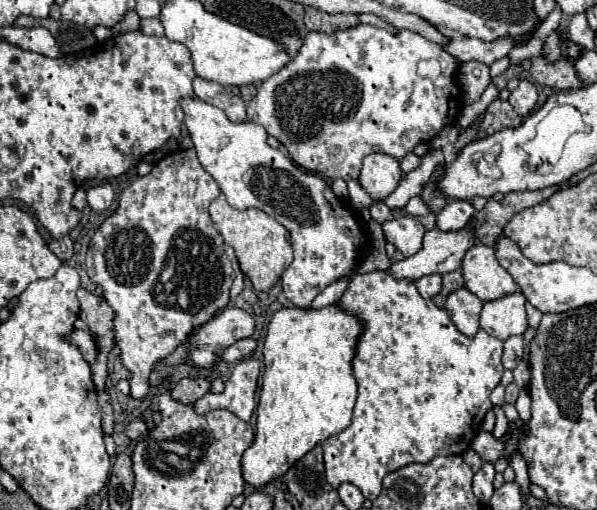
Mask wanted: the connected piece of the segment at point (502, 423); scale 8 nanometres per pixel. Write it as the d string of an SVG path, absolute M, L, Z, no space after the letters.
M494 407L494 411L496 411L496 431L494 431L494 437L502 439L504 433L508 431L508 419L506 419L502 407Z

